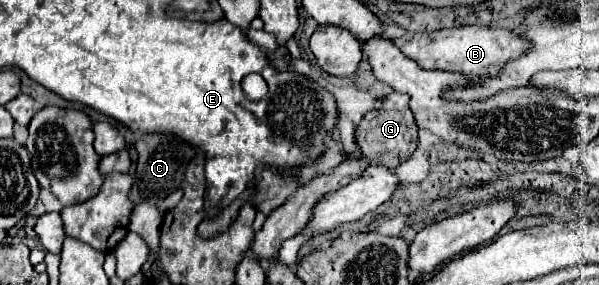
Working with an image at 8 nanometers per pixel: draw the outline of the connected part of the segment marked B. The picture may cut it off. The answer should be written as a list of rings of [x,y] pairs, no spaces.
[[[463,26],[463,28],[449,28],[431,34],[407,32],[401,40],[393,40],[393,42],[409,58],[417,60],[421,68],[457,72],[473,78],[497,76],[507,62],[523,56],[531,46],[529,40],[519,36],[517,32],[505,28],[487,28],[487,26]]]

